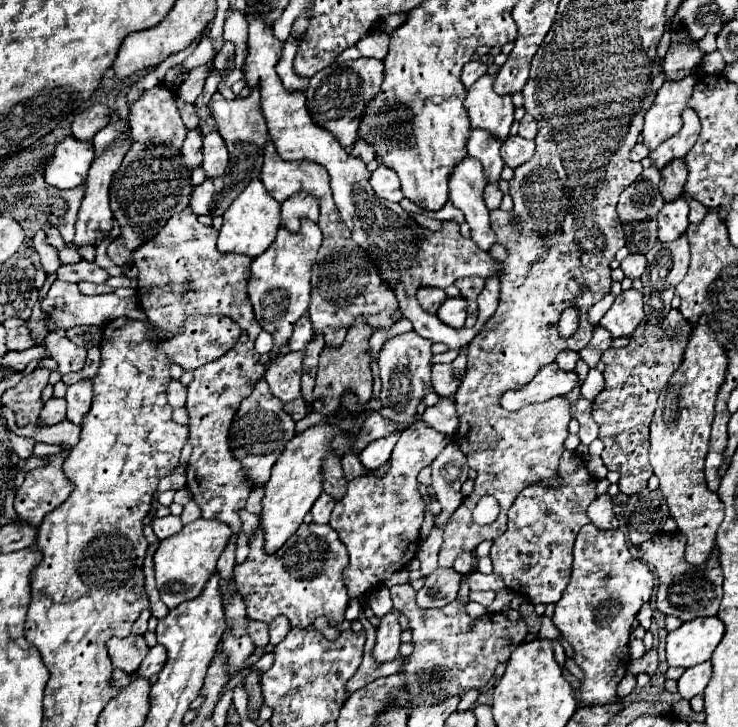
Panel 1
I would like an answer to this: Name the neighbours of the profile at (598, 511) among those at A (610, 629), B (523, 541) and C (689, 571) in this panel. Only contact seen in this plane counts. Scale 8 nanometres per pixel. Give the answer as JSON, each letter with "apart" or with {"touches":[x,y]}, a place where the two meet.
{"A":{"touches":[602,529]},"B":{"touches":[587,509]},"C":"apart"}

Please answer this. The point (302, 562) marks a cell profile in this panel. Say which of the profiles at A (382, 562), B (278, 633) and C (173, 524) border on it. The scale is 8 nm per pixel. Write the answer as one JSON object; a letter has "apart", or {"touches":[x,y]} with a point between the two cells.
{"A":{"touches":[347,558]},"B":{"touches":[285,616]},"C":"apart"}

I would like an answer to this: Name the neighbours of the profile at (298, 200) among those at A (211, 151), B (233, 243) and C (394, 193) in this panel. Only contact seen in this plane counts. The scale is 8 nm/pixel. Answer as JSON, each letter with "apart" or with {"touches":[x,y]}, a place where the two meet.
{"A":"apart","B":{"touches":[279,213]},"C":"apart"}

